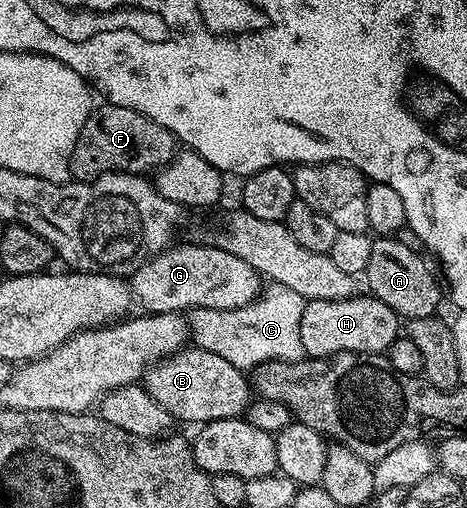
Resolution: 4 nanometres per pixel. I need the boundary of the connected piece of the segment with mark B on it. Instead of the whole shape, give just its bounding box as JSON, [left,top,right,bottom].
[142,346,254,426]

